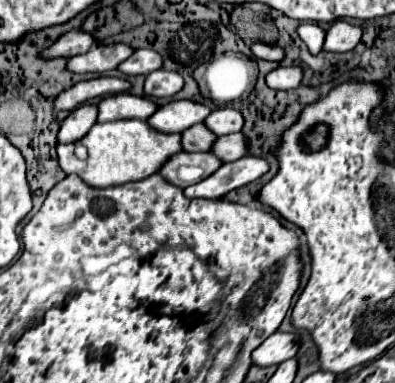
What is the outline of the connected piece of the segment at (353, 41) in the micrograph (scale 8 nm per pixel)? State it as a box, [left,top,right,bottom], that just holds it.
[324,20,362,52]

